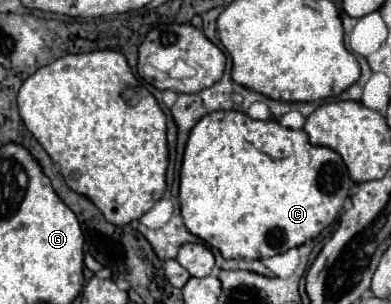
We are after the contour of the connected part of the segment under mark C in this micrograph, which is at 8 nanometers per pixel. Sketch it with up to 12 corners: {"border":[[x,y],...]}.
{"border":[[240,111],[188,137],[180,209],[224,259],[318,237],[352,181]]}

